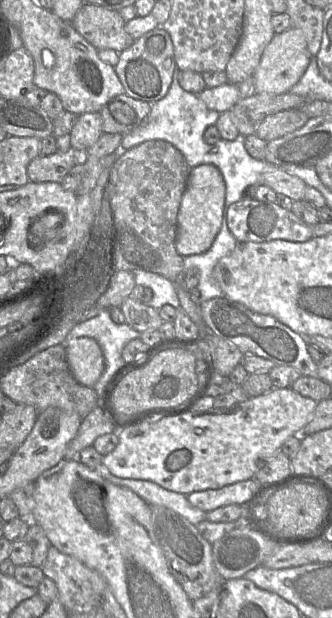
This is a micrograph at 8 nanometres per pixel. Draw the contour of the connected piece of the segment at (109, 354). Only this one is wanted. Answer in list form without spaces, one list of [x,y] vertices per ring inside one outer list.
[[[102,309],[95,317],[75,325],[66,337],[71,341],[79,337],[90,337],[97,341],[103,356],[105,367],[99,380],[93,387],[98,396],[112,375],[124,365],[122,357],[124,346],[131,340],[141,337],[127,323],[116,324],[111,319],[109,309]]]

